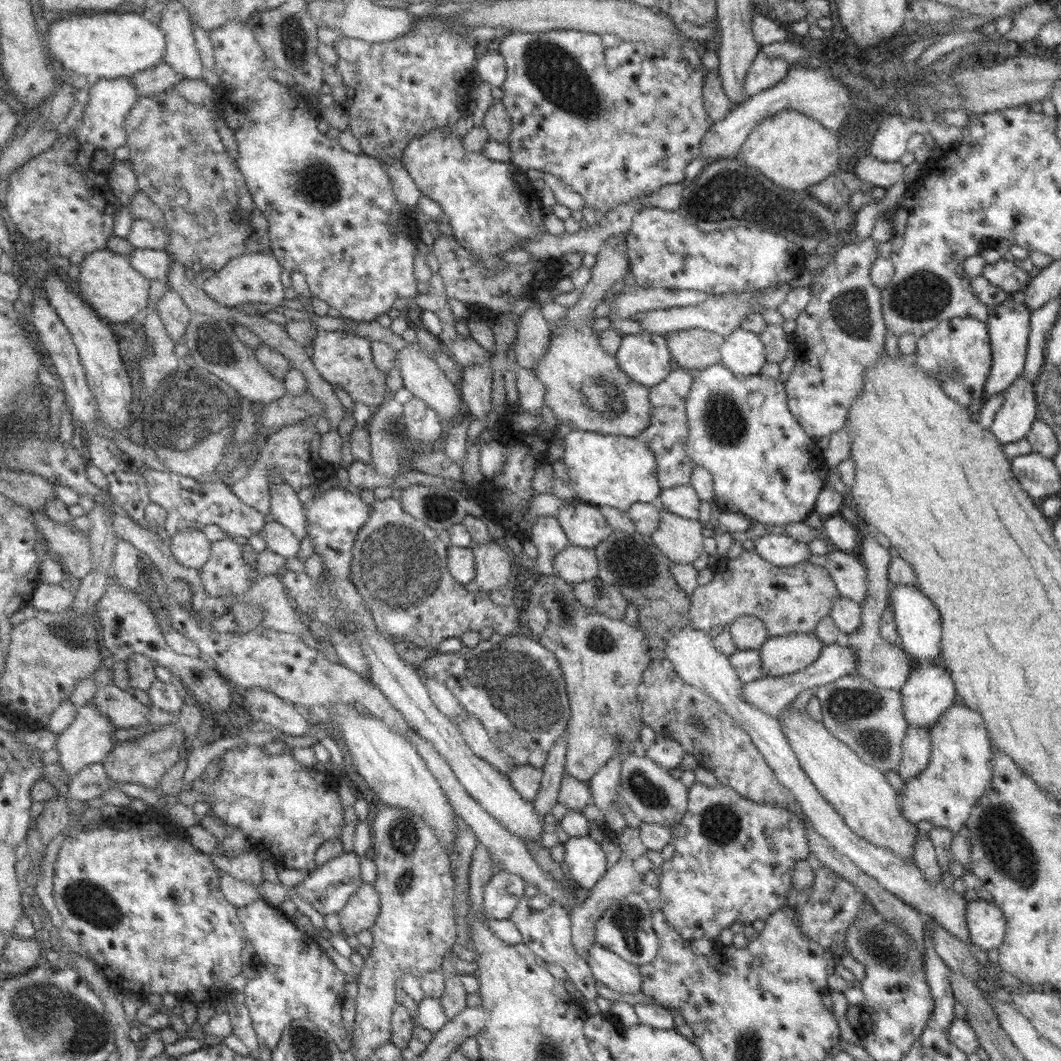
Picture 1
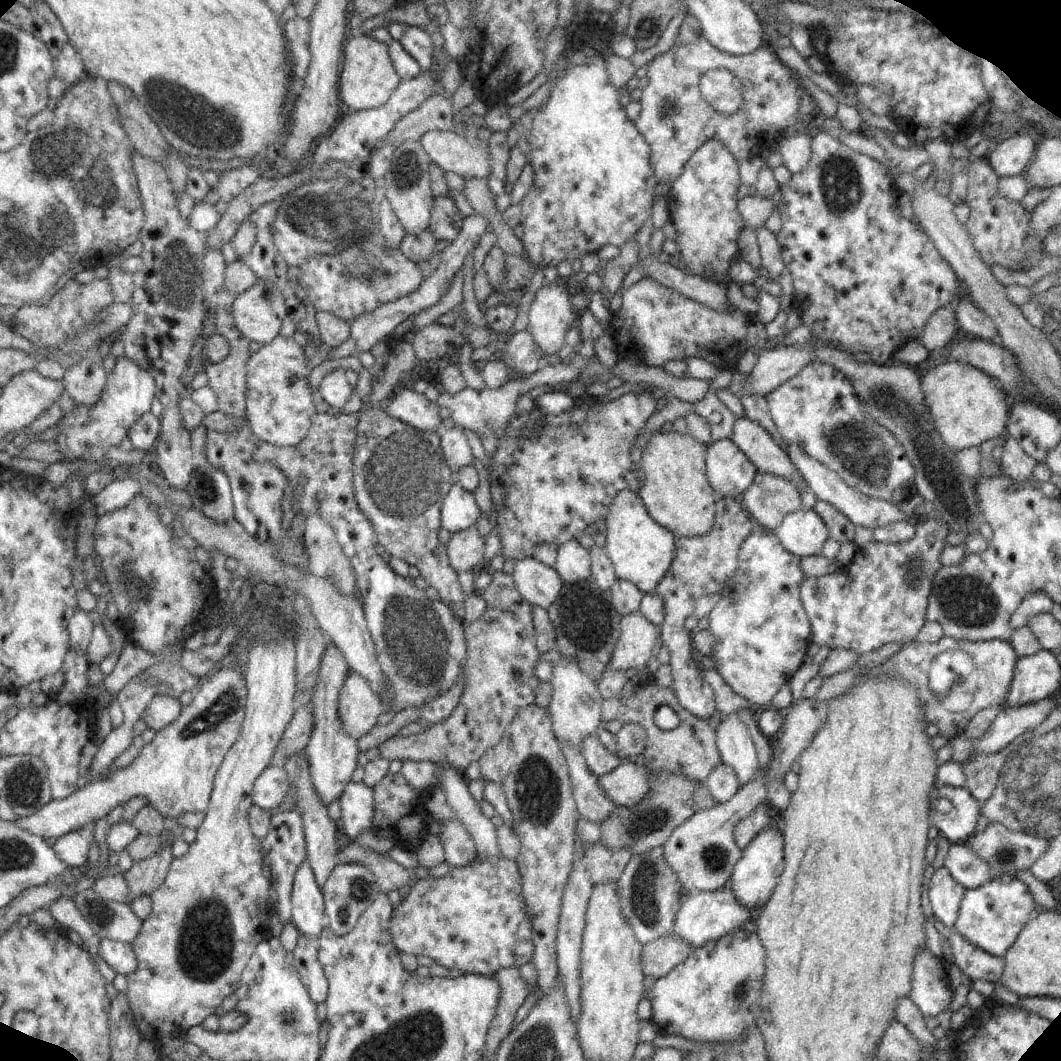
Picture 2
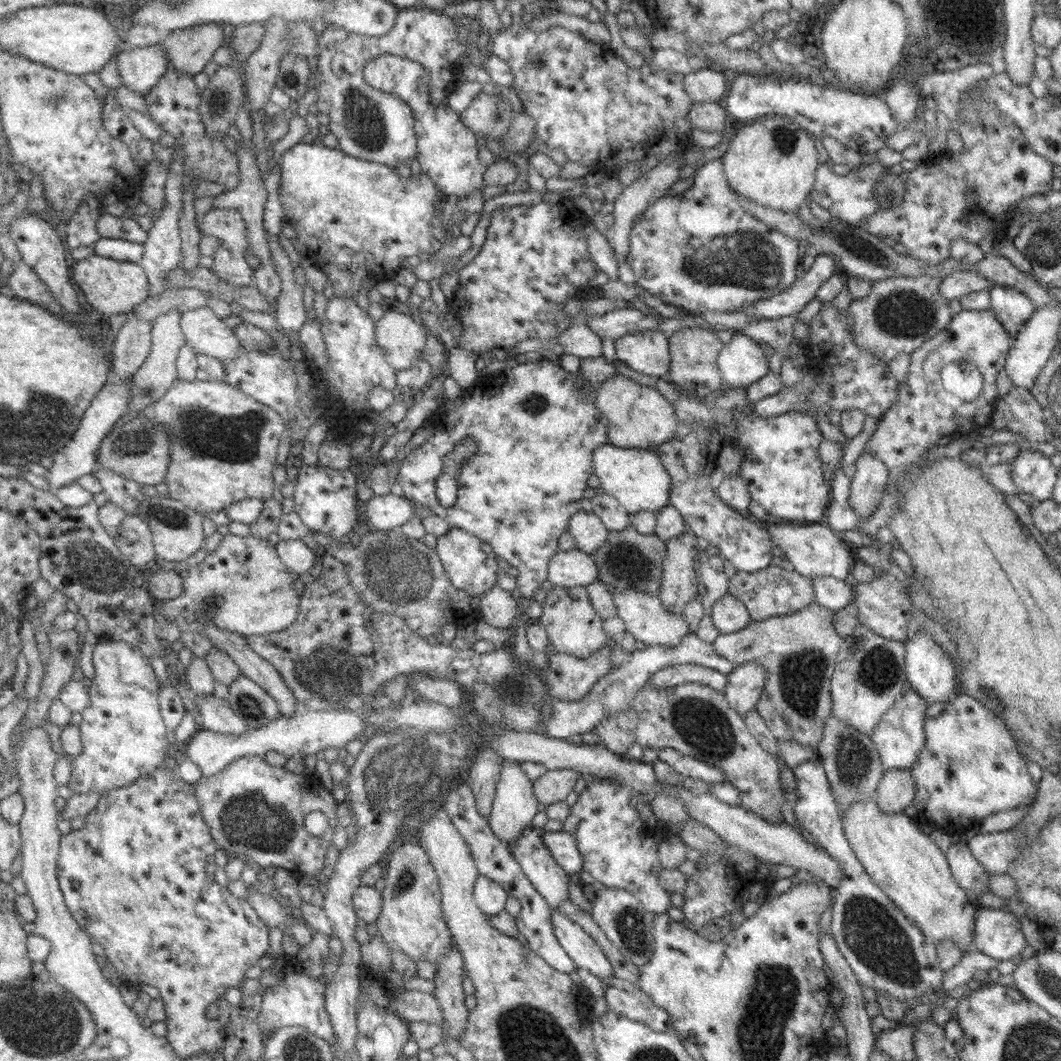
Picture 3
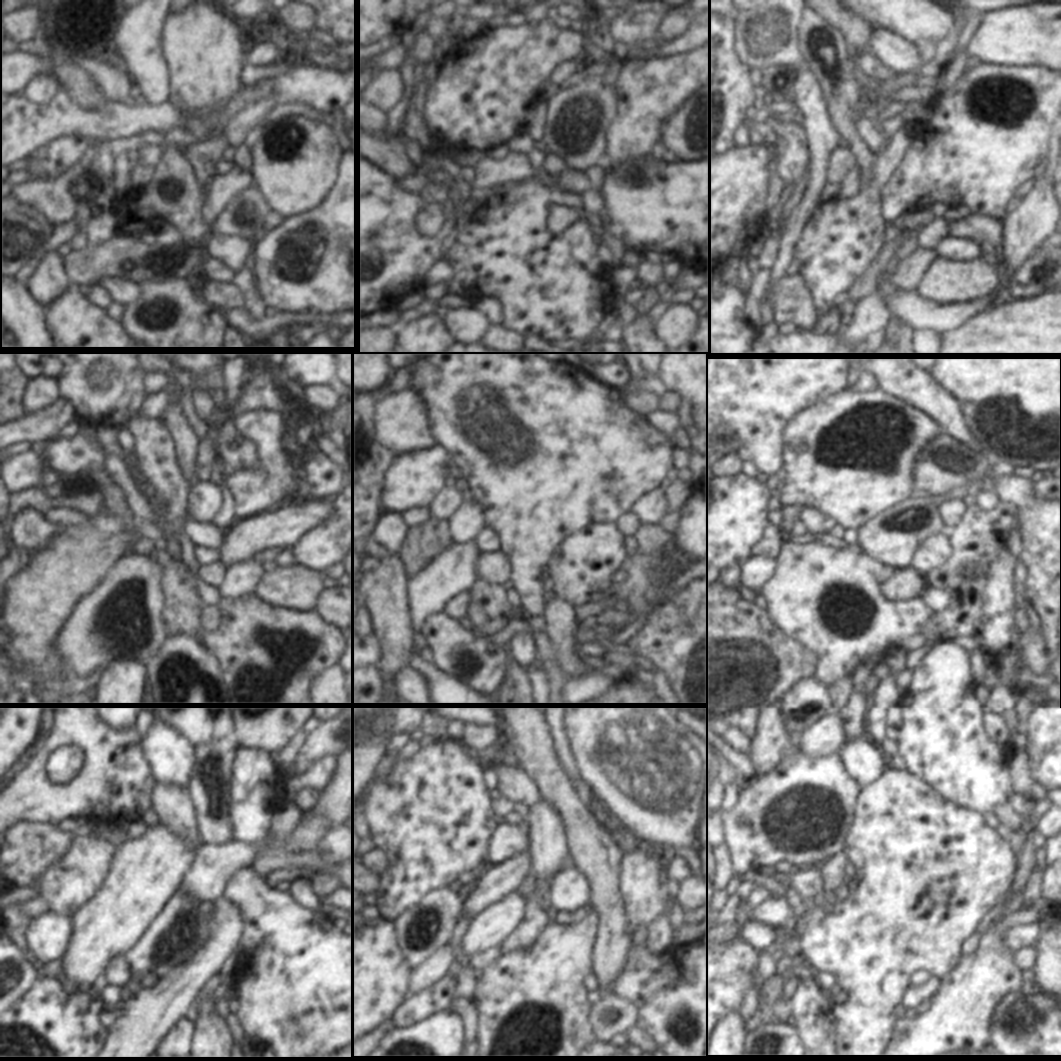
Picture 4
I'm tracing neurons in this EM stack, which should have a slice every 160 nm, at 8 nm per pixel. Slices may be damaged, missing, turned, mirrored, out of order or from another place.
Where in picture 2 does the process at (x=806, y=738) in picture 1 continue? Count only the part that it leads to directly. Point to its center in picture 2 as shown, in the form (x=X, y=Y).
(x=611, y=988)

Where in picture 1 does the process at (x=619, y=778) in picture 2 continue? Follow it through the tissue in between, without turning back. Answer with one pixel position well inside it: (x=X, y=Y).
(x=780, y=655)

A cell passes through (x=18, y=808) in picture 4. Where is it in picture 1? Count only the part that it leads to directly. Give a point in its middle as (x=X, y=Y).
(x=960, y=769)

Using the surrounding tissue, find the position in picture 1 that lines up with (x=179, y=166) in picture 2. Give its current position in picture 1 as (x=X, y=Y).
(x=27, y=476)

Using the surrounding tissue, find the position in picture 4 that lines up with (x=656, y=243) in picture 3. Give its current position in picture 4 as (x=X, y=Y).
(x=410, y=240)

